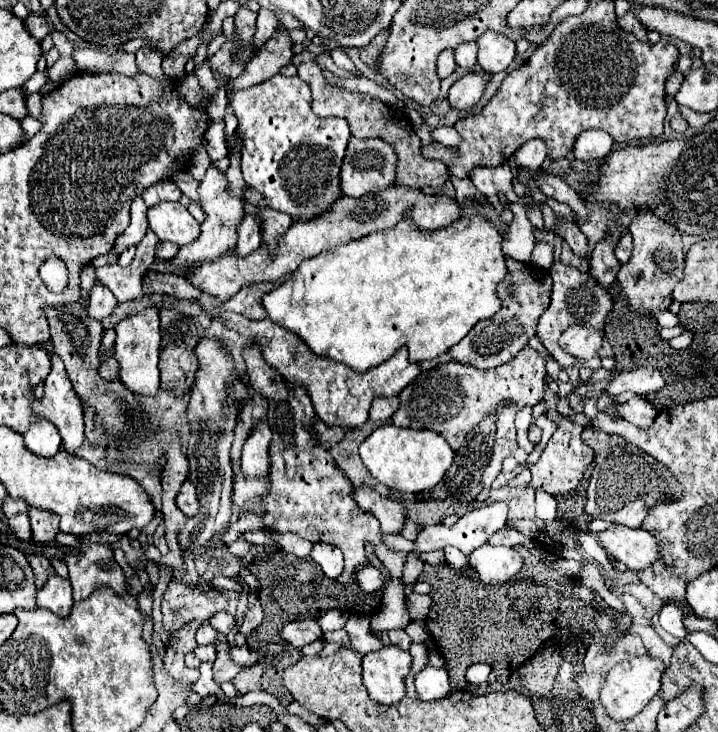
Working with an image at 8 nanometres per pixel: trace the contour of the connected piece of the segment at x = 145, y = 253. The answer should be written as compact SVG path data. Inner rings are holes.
M148 228L142 242L136 246L136 256L130 266L102 266L96 268L98 280L116 296L118 302L128 302L144 296L142 284L144 276L150 272L154 262L154 250L158 244L158 236Z

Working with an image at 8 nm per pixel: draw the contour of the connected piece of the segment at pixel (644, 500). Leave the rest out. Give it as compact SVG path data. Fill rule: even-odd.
M591 426L584 428L582 440L594 448L592 476L586 490L586 514L590 518L600 518L606 522L624 524L628 528L640 528L648 512L660 502L674 502L682 498L682 484L670 472L646 454L644 450L630 450L628 442L618 434L604 434Z

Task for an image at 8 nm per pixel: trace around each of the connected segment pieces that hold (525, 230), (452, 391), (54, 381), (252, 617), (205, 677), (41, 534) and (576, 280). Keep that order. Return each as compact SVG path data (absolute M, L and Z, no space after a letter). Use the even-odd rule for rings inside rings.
M510 204L510 210L514 212L512 224L502 230L502 254L506 258L514 258L522 264L532 262L532 250L534 250L534 228L526 216L524 206Z
M530 346L522 348L516 354L516 358L510 360L508 364L490 370L480 370L460 362L438 364L428 372L420 372L418 378L398 394L400 408L392 416L392 422L404 428L430 428L440 432L456 452L454 458L456 472L464 474L466 482L476 480L478 484L482 476L482 488L490 490L494 478L502 470L504 458L515 458L521 466L526 464L528 454L516 448L514 416L522 406L534 406L536 402L543 400L545 378L544 356ZM504 400L510 400L512 406L504 406ZM490 412L498 414L498 430L496 430L494 448L484 450L484 442L478 442L478 436L474 436L474 426ZM486 466L488 470L484 470Z
M52 354L52 370L44 380L44 386L44 398L34 400L32 406L60 430L62 450L74 454L84 440L82 404L68 380L64 362L56 354Z
M249 600L248 609L245 613L244 621L239 627L239 632L247 636L262 622L263 618L264 613L259 602L256 600Z
M201 662L199 679L191 686L191 691L204 697L209 693L216 694L219 699L227 703L227 698L221 697L224 694L218 684L212 679L212 664L210 662Z
M30 508L28 516L30 516L30 524L32 524L32 540L34 542L48 544L48 542L56 540L60 516L52 514L52 512L36 510L36 508Z
M554 262L550 266L550 276L554 280L554 288L552 288L552 302L548 306L548 310L540 316L540 322L538 322L538 336L542 340L542 344L548 348L548 352L556 358L556 362L562 366L562 368L568 368L568 366L578 366L580 361L573 356L570 356L568 352L564 352L558 344L558 338L562 334L562 326L572 326L572 324L590 324L590 326L596 326L596 328L602 328L604 322L606 322L606 314L610 312L612 308L612 300L610 300L610 294L600 288L596 284L596 280L592 280L586 272L580 272L572 266L566 266L562 262Z

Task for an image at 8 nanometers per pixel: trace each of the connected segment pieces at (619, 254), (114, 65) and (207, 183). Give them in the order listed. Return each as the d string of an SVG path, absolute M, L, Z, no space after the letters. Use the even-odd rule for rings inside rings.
M624 234L616 246L614 246L614 254L620 262L626 262L630 258L630 252L632 252L632 236L630 234Z
M76 48L72 52L72 58L76 60L76 66L80 72L120 72L124 76L138 76L140 70L134 62L134 54L112 54L112 52L100 52L94 48Z
M214 166L206 170L204 180L198 188L200 194L200 206L204 208L206 220L202 222L202 234L188 246L182 246L178 254L170 260L176 268L190 268L198 262L212 262L218 260L224 252L232 250L236 246L236 224L240 224L244 216L244 202L240 198L234 198L226 192L226 178L222 172L218 172Z

